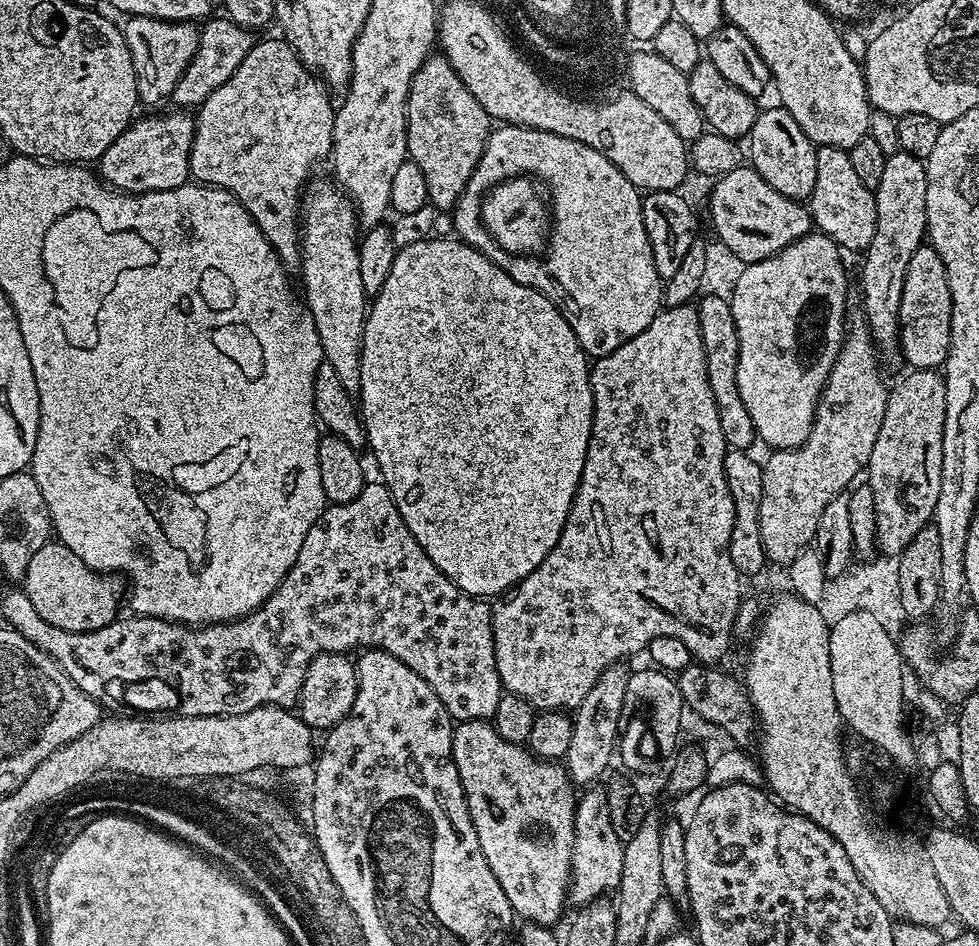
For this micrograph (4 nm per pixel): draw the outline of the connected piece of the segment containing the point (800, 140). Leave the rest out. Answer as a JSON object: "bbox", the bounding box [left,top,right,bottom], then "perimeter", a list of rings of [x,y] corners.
{"bbox":[750,106,817,201],"perimeter":[[[783,106],[768,108],[759,113],[750,133],[752,140],[752,156],[750,152],[751,167],[757,174],[778,194],[782,194],[791,200],[807,201],[814,190],[814,178],[816,177],[816,149],[817,145],[794,122],[794,118]]]}

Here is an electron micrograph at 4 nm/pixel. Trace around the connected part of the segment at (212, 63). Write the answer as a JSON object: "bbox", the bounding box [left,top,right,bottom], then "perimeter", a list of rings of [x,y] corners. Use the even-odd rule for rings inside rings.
{"bbox":[171,18,253,110],"perimeter":[[[208,18],[203,21],[202,27],[199,29],[198,50],[186,66],[182,78],[178,78],[172,91],[171,103],[176,103],[173,105],[179,106],[181,109],[192,110],[204,104],[206,98],[210,94],[214,94],[214,90],[218,90],[218,86],[222,86],[222,82],[226,82],[230,78],[230,74],[234,74],[234,70],[238,70],[238,66],[242,66],[242,58],[246,58],[246,54],[250,54],[252,49],[253,29],[238,26],[227,18],[216,19]]]}

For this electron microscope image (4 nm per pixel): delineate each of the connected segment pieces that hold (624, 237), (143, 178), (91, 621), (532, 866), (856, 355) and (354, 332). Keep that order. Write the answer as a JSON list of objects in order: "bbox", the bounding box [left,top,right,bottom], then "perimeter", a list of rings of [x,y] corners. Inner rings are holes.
[{"bbox":[486,123,662,357],"perimeter":[[[501,123],[493,127],[488,134],[486,156],[489,161],[499,162],[504,172],[532,168],[533,178],[543,180],[550,193],[552,226],[548,264],[536,264],[532,256],[528,256],[528,264],[524,264],[524,256],[520,256],[520,264],[516,264],[516,273],[512,275],[514,279],[538,289],[560,309],[589,357],[610,354],[618,350],[618,346],[630,342],[630,338],[642,334],[661,311],[662,281],[654,266],[654,254],[646,234],[641,189],[634,187],[630,178],[626,178],[626,174],[622,174],[622,170],[614,166],[603,152],[582,142],[574,142],[574,138],[524,128],[521,124]]]},{"bbox":[98,111,196,194],"perimeter":[[[172,111],[176,112],[137,119],[102,153],[98,161],[98,175],[105,184],[121,194],[139,194],[174,190],[189,183],[196,121],[187,111]]]},{"bbox":[22,542,121,632],"perimeter":[[[49,542],[42,546],[42,550],[38,550],[38,554],[34,554],[34,558],[30,558],[30,566],[24,575],[22,587],[34,610],[38,610],[38,614],[42,614],[46,622],[71,632],[93,632],[112,623],[121,615],[120,584],[116,580],[119,579],[115,575],[96,572],[86,566],[86,562],[82,562],[82,558],[78,558],[78,554],[74,554],[74,550],[70,550],[65,544]]]},{"bbox":[452,720,578,926],"perimeter":[[[465,720],[455,725],[452,734],[452,761],[458,766],[464,797],[494,878],[506,894],[513,913],[525,921],[545,926],[555,925],[570,900],[572,851],[576,842],[578,792],[563,763],[533,754],[523,743],[507,741],[488,720]]]},{"bbox":[760,315,890,566],"perimeter":[[[849,315],[846,320],[844,343],[836,355],[834,366],[824,383],[820,401],[816,404],[816,417],[812,420],[812,430],[806,442],[797,448],[782,448],[771,453],[772,457],[763,461],[764,482],[762,484],[762,506],[760,507],[760,525],[762,526],[762,544],[769,561],[774,565],[787,566],[800,552],[809,547],[812,539],[817,539],[818,522],[822,510],[830,506],[836,496],[841,495],[853,483],[856,475],[868,467],[868,459],[874,450],[882,418],[886,414],[886,402],[890,391],[884,385],[884,376],[880,373],[881,361],[878,349],[868,332],[868,325],[863,315]]]},{"bbox":[302,183,370,394],"perimeter":[[[335,183],[311,185],[312,192],[305,191],[302,196],[302,269],[304,268],[304,292],[302,288],[302,296],[306,301],[307,311],[312,313],[316,329],[320,335],[322,342],[322,350],[324,351],[324,360],[338,372],[338,377],[342,380],[342,386],[351,394],[360,391],[360,351],[364,345],[364,321],[368,318],[368,310],[370,307],[370,297],[364,291],[362,284],[362,270],[360,269],[360,241],[358,239],[358,213],[356,205],[351,199]]]}]

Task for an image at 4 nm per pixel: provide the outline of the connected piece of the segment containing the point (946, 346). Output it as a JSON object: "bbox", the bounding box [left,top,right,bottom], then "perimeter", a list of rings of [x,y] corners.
{"bbox":[900,246,952,370],"perimeter":[[[921,246],[918,250],[914,250],[914,258],[910,258],[910,266],[906,266],[906,282],[902,286],[902,306],[900,307],[900,351],[902,353],[903,363],[908,363],[907,366],[912,370],[919,370],[922,368],[931,368],[933,370],[939,369],[943,365],[944,359],[948,357],[948,351],[950,350],[950,318],[952,317],[952,299],[950,298],[950,286],[948,285],[948,279],[946,278],[946,266],[942,262],[942,258],[938,255],[934,249],[930,246]]]}

